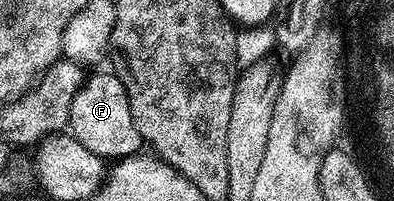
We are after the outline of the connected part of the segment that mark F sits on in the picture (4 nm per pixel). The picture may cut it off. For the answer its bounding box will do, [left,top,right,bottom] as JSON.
[68,71,143,162]

